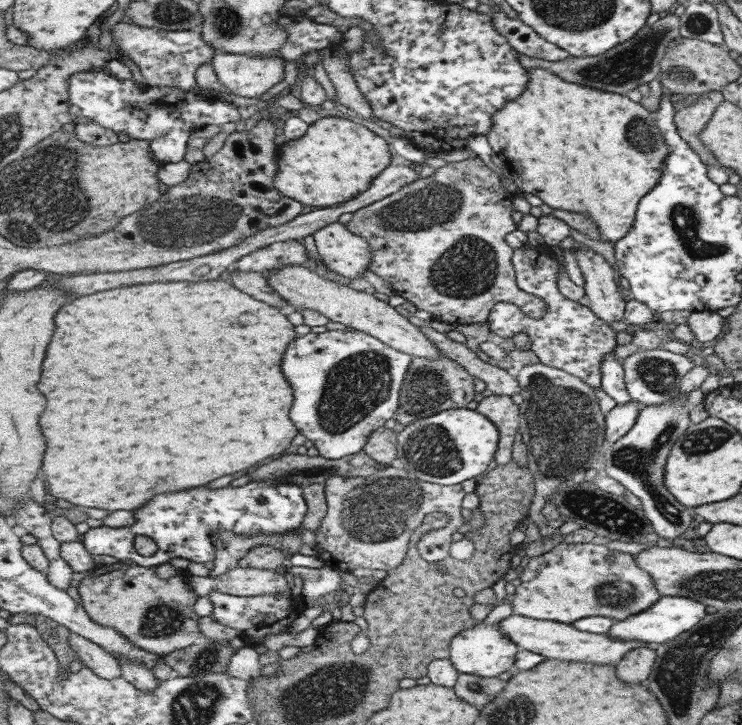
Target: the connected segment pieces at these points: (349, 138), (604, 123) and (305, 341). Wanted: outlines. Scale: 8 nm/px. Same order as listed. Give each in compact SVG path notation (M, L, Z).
M335 116L320 117L310 126L307 136L303 136L299 140L291 140L283 148L280 147L280 150L283 150L283 158L279 156L276 187L284 195L317 209L329 208L357 198L361 192L365 192L373 184L379 175L391 167L393 158L391 150L389 150L389 141L384 140L375 132L371 132L369 128L352 122L347 117Z
M537 68L527 70L527 72L530 72L531 80L530 84L527 84L525 93L519 99L507 103L494 116L494 128L490 130L490 134L487 136L493 152L503 159L514 184L523 192L539 197L543 203L546 203L553 209L582 212L582 214L596 222L600 234L607 241L614 243L616 240L622 239L634 224L634 215L637 214L638 203L662 178L662 164L667 158L668 146L662 133L656 127L654 116L646 112L639 104L635 104L629 98L625 98L625 94L605 92L581 84L575 84L574 82L567 82L563 77L555 76L555 73L549 70Z
M351 329L310 332L295 339L295 344L291 344L283 358L283 372L295 388L295 408L291 410L291 418L299 432L303 430L303 435L314 443L319 454L329 460L361 453L371 434L397 415L405 375L413 357L370 334Z

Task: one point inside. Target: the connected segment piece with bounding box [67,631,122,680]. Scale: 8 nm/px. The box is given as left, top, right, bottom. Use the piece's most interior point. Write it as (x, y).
(104, 664)

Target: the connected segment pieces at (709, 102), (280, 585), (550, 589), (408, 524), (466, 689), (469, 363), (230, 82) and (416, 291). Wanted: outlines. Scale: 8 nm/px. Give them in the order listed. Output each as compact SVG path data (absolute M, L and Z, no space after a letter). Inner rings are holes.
M719 91L704 93L695 104L691 106L678 106L673 118L674 127L688 147L695 152L700 162L705 165L721 167L715 157L707 150L698 139L698 132L706 125L713 111L723 101Z
M274 566L270 570L235 567L219 578L195 576L190 578L191 587L199 596L210 596L213 590L235 596L276 595L290 593L290 579L286 574L277 574Z
M563 542L555 545L553 548L546 548L546 553L532 557L522 571L519 578L522 583L515 588L516 592L514 596L510 598L513 612L519 616L528 616L529 618L537 620L555 620L555 622L567 622L567 624L571 624L571 622L575 622L575 620L581 620L581 618L587 618L587 616L608 616L609 618L614 618L615 621L625 620L628 616L646 610L646 608L649 608L661 597L660 592L654 587L653 578L651 578L645 570L637 568L635 564L636 562L633 555L624 554L623 552L613 552L613 550L609 550L607 546L601 546L601 544L565 544L565 542ZM609 556L613 556L614 561L609 560Z
M387 467L370 477L330 476L324 482L328 500L328 514L315 532L317 550L330 553L325 558L329 567L351 572L367 568L391 572L397 569L407 554L415 530L422 526L432 512L444 513L449 522L445 528L425 534L419 542L419 553L432 563L448 560L453 534L465 524L461 516L461 502L465 490L461 484L445 486L413 476L404 469Z
M460 673L459 680L454 686L457 694L467 702L477 706L485 706L495 696L505 690L506 682L498 677L482 677L474 674Z
M429 324L420 326L425 336L428 336L444 354L461 363L474 377L485 382L488 390L495 395L513 396L522 393L519 379L515 373L483 362L475 352L465 346L465 343L451 340L444 332L437 332Z
M221 52L215 56L212 64L214 73L225 88L247 98L260 98L275 84L288 81L284 66L283 58Z
M481 158L467 159L451 163L449 166L443 166L443 168L437 169L433 175L419 178L415 182L404 186L399 192L354 212L352 219L345 225L351 232L365 237L371 243L374 260L372 260L370 270L383 280L388 281L395 292L407 296L409 302L413 303L418 309L429 312L434 318L455 324L485 323L490 319L490 314L491 311L494 311L494 307L501 302L511 302L511 304L521 308L521 313L537 319L545 316L547 308L549 308L543 298L529 294L519 288L513 261L515 250L506 239L507 235L518 229L518 226L515 225L515 220L513 220L513 198L503 188L501 176L493 168L489 168Z

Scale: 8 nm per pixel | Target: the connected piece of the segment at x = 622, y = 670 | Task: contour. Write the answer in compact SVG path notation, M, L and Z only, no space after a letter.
M643 646L631 649L631 654L626 654L627 660L615 668L619 672L619 680L627 684L637 684L646 680L655 660L654 646Z

